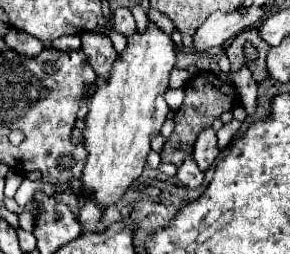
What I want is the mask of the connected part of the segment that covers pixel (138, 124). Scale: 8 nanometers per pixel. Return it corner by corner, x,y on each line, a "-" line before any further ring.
147,25
145,35
135,33
127,41
129,45
121,53
121,59
113,63
111,79
89,97
89,113
81,131
81,143
87,149
81,183
87,191
85,199
95,203
101,211
119,203
127,189
141,177
151,151
149,143
159,135
169,113
163,93
169,87
169,73
175,65
175,45
171,37
155,25

